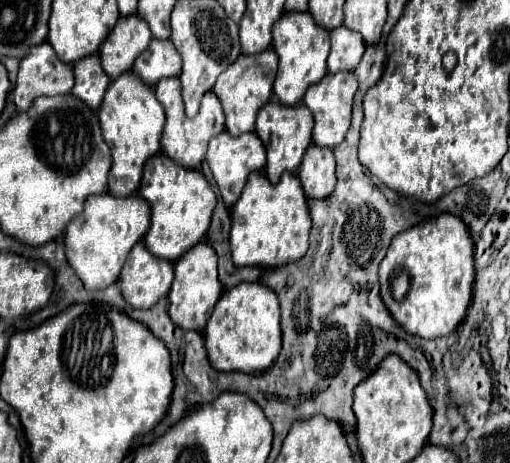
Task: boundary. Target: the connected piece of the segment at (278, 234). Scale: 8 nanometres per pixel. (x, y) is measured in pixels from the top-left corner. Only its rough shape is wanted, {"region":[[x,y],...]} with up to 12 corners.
{"region":[[250,173],[232,205],[234,265],[282,267],[308,251],[302,185]]}

